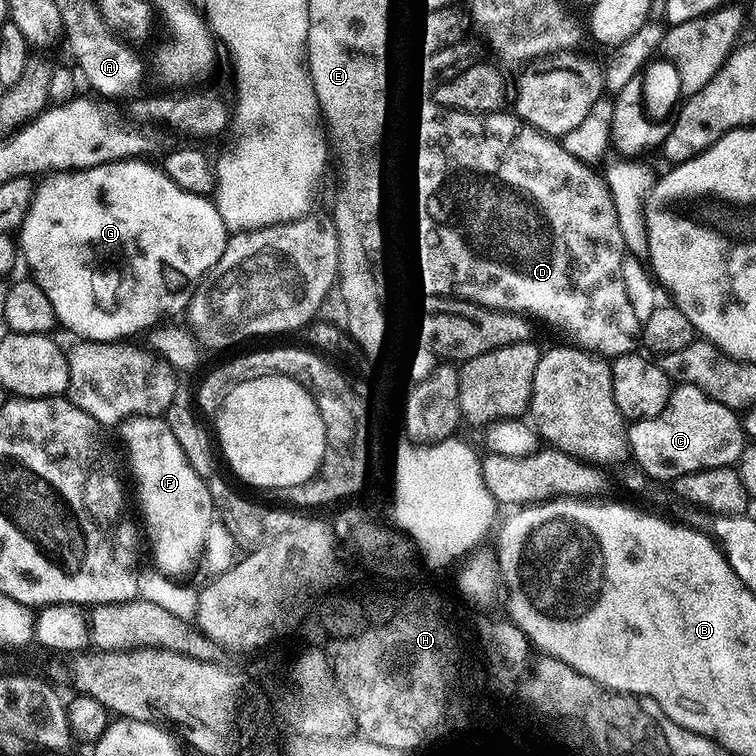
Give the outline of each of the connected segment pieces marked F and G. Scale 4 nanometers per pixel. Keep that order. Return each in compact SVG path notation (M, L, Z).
M129 416L119 425L118 431L124 439L128 464L136 479L136 500L144 515L142 532L146 544L152 547L152 560L165 576L187 577L184 575L196 563L201 563L204 554L209 522L209 517L204 516L204 508L212 508L208 484L192 469L190 462L186 462L182 446L178 446L174 434L170 434L167 419L160 416Z
M129 158L127 160L112 160L108 164L99 164L93 168L77 168L75 170L56 170L45 178L41 184L35 185L32 193L32 201L28 206L28 212L24 215L18 229L18 252L28 263L31 279L46 294L50 300L50 306L54 308L54 314L62 329L69 328L73 337L81 340L124 340L125 338L136 338L136 335L147 333L161 323L163 316L171 312L180 313L185 309L186 296L180 293L188 283L199 281L208 275L222 250L226 246L230 235L230 229L224 225L222 218L216 213L215 203L208 196L199 196L193 192L187 192L178 187L164 173L163 167L147 164L144 158Z

